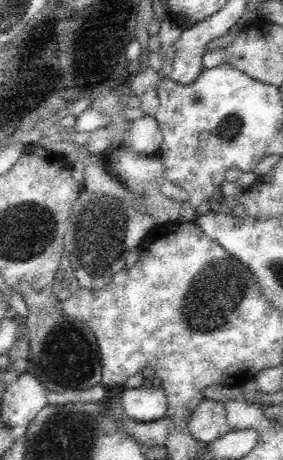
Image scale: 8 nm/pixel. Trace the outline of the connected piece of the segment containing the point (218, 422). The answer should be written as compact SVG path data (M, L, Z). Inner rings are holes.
M204 398L189 416L187 428L192 437L203 443L212 443L230 430L225 405L220 400Z

